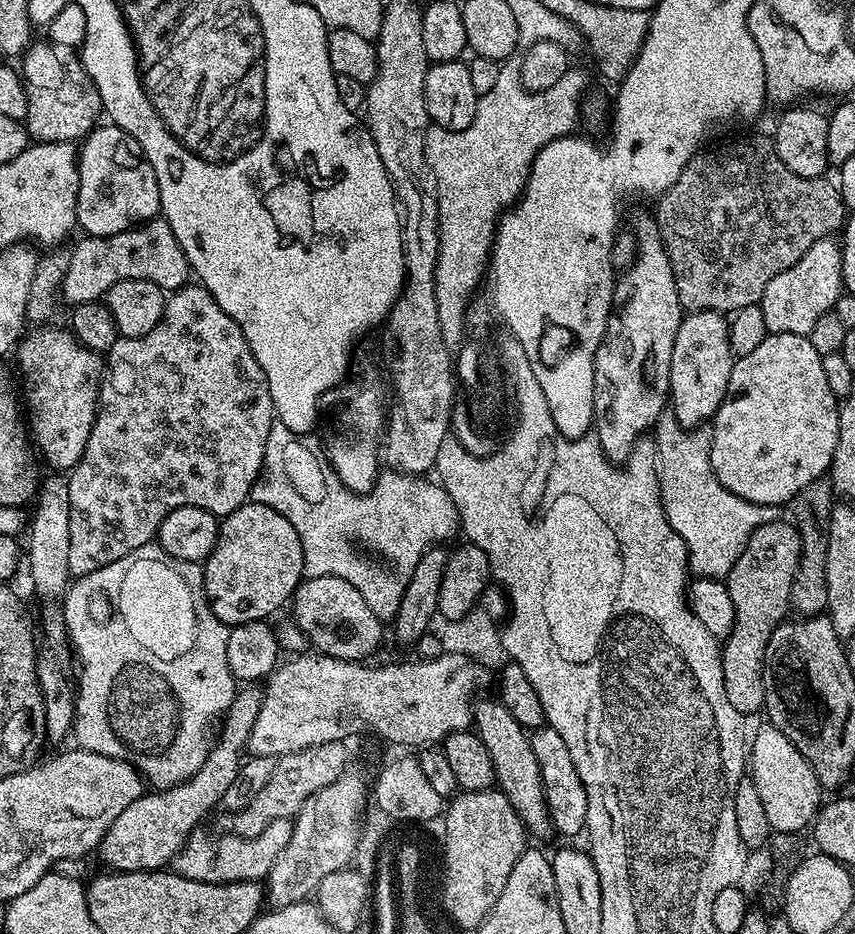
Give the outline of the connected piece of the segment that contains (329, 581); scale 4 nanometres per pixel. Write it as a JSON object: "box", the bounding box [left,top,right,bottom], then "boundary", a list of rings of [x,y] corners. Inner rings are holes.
{"box":[290,575,383,660],"boundary":[[[334,575],[311,576],[302,580],[290,601],[293,623],[305,639],[323,656],[336,657],[339,660],[367,659],[382,640],[383,621],[367,605],[350,582]]]}

